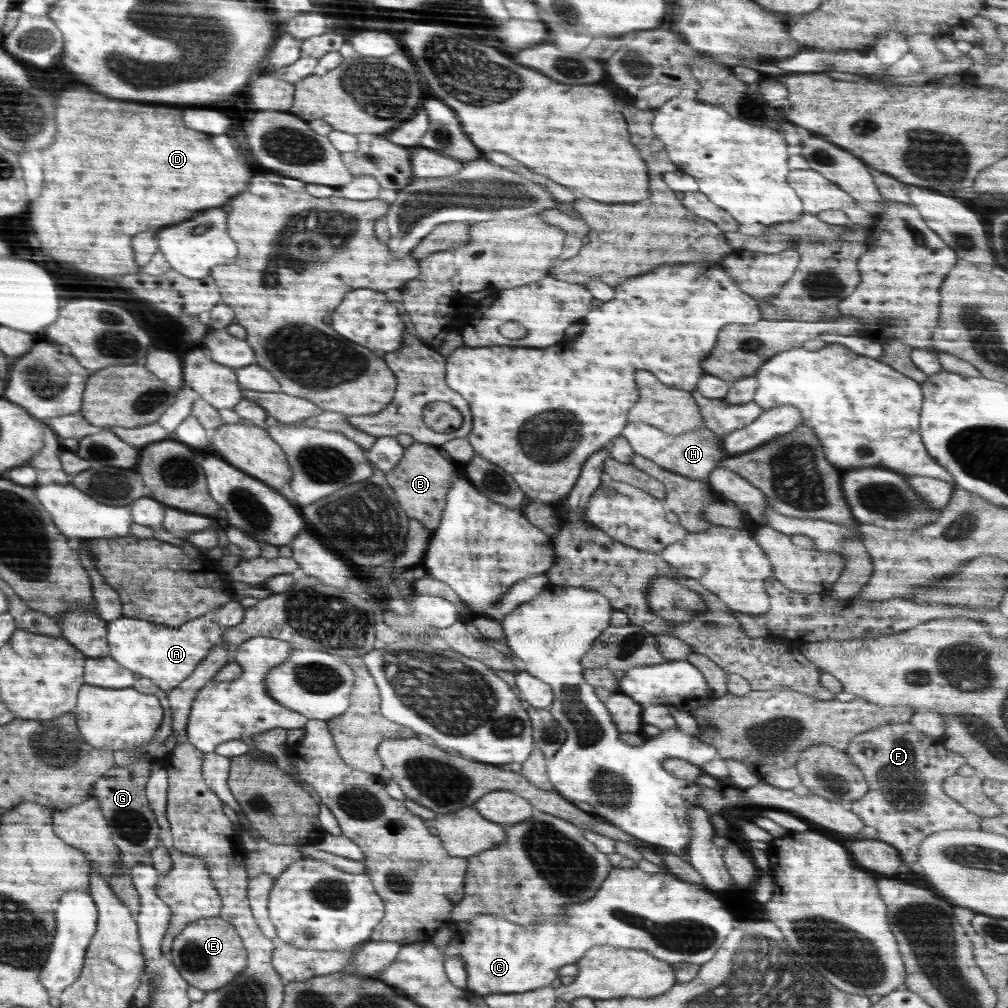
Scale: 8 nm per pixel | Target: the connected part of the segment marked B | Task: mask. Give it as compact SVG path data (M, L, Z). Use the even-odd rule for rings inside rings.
M415 442L412 446L405 447L402 460L385 477L409 518L419 520L427 529L433 531L441 521L448 489L453 476L457 474L456 464L443 458L437 446Z

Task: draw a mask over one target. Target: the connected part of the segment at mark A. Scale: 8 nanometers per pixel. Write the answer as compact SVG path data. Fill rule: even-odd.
M232 599L220 609L207 612L176 628L124 616L105 623L103 628L106 633L106 645L111 651L110 656L116 662L134 674L152 680L160 687L160 692L170 692L192 674L213 646L219 644L224 631L242 622L244 615L245 608L240 602Z

